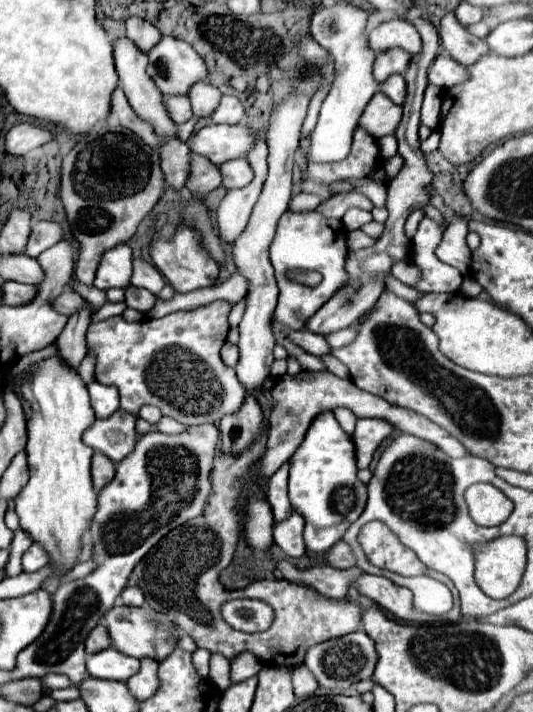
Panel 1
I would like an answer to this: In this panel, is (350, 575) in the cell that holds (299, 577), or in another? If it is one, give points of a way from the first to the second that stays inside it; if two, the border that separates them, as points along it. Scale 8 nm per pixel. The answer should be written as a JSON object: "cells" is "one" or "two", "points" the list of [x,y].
{"cells":"one","points":[[325,578]]}

